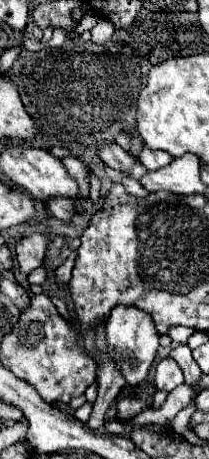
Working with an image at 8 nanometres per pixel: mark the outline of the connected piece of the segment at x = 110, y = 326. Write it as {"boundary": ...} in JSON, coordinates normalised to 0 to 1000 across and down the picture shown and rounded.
{"boundary":[[[569,664],[531,678],[502,704],[502,721],[512,721],[512,769],[531,773],[531,786],[550,791],[550,800],[569,800],[569,813],[589,817],[608,839],[684,834],[713,817],[713,804],[732,795],[732,782],[761,756],[761,725],[742,721],[722,686],[703,686],[656,669]]]}

